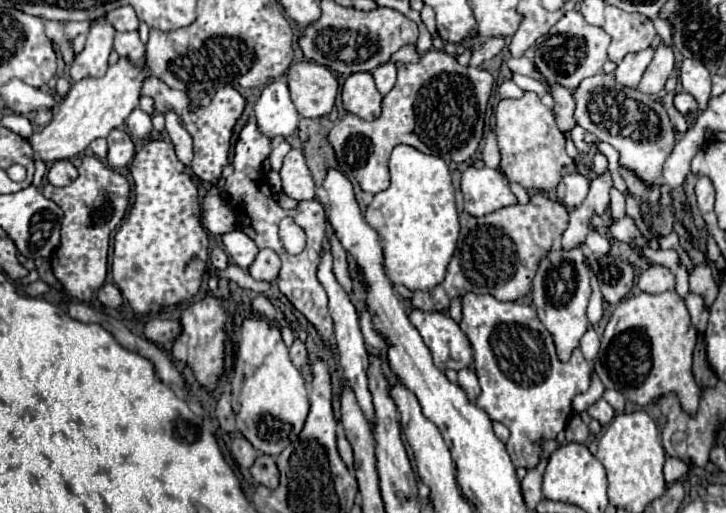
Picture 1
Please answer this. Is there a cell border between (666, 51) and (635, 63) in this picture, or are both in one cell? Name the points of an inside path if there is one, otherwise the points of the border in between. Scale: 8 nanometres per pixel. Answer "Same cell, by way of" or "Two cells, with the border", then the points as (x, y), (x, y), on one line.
Two cells, with the border (637, 89), (637, 87), (640, 85), (640, 82), (642, 81), (642, 76), (644, 75), (646, 68), (650, 65), (651, 59), (655, 57), (655, 49)

